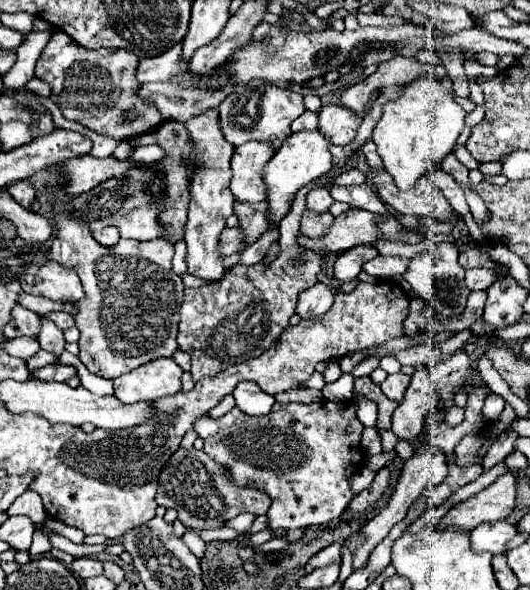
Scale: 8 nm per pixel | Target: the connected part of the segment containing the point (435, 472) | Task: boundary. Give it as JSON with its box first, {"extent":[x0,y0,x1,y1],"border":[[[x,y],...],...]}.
{"extent":[353,445,449,570],"border":[[[429,445],[421,446],[421,448],[415,450],[415,454],[405,462],[405,468],[403,468],[401,478],[399,478],[399,482],[397,482],[397,486],[395,486],[395,492],[393,492],[393,496],[391,496],[391,502],[389,502],[371,522],[367,522],[367,524],[363,526],[361,532],[367,536],[367,542],[365,542],[361,548],[357,548],[357,552],[353,554],[353,568],[355,568],[355,570],[365,564],[365,558],[367,558],[369,550],[373,550],[373,546],[375,546],[381,538],[385,538],[385,534],[393,528],[393,524],[399,522],[399,520],[407,514],[407,508],[417,500],[417,496],[419,496],[423,490],[427,490],[427,488],[431,488],[431,486],[435,486],[435,484],[441,484],[441,482],[445,480],[447,470],[449,470],[449,460],[447,460],[447,456],[445,456],[441,450],[431,448]]]}

